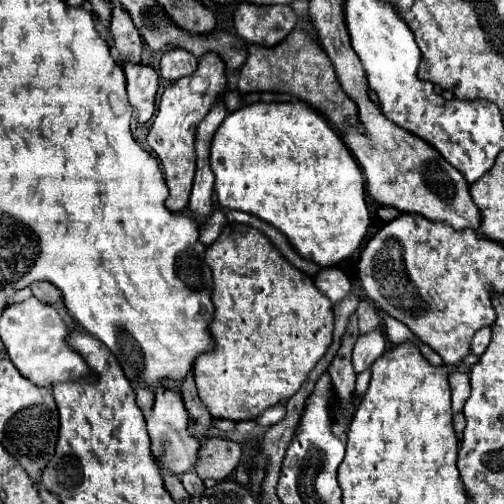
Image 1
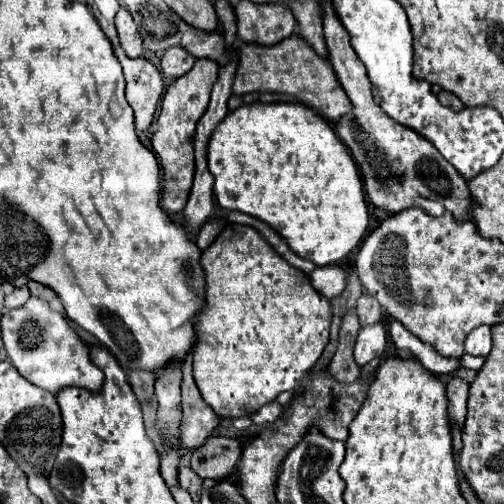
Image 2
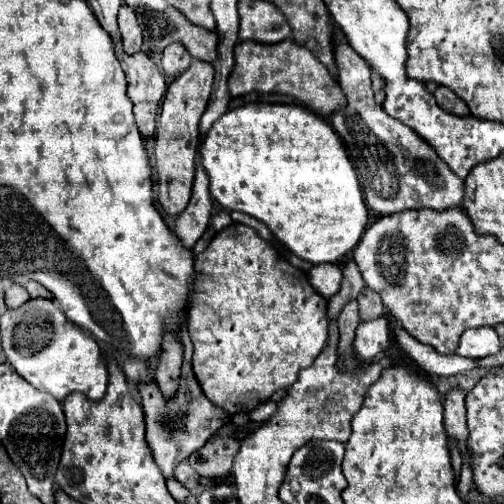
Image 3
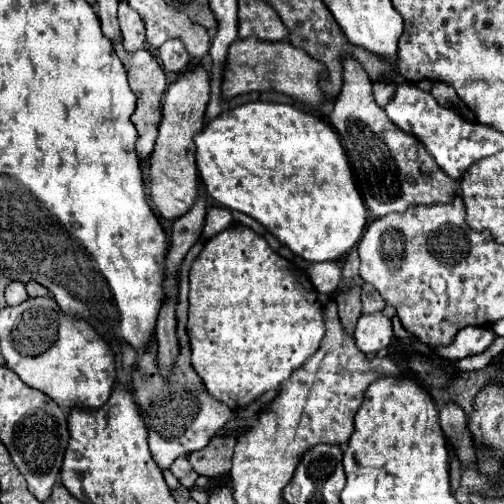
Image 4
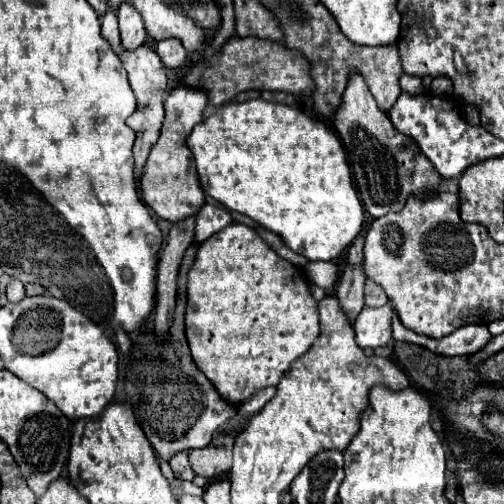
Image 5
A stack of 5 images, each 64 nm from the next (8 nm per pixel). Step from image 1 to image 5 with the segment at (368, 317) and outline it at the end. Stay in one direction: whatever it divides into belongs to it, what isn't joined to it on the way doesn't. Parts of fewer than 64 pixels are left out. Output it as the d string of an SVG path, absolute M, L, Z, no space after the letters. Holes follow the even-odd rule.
M366 280L366 306L384 306L388 304L388 296L386 292L374 282L374 280Z

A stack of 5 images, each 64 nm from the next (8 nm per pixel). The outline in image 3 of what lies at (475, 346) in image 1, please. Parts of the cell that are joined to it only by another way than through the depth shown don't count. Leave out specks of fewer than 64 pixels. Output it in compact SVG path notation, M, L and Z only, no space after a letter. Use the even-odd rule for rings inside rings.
M472 328L460 336L460 344L454 354L468 358L484 358L496 354L500 348L502 338L496 334L494 328Z

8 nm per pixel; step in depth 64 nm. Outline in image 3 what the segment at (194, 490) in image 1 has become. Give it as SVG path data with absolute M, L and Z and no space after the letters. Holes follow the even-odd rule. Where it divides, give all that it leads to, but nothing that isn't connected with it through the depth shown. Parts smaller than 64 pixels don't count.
M180 462L180 464L176 466L174 478L176 478L182 486L186 486L188 490L196 490L196 488L198 488L198 480L200 480L200 476L196 476L196 472L190 468L188 462Z

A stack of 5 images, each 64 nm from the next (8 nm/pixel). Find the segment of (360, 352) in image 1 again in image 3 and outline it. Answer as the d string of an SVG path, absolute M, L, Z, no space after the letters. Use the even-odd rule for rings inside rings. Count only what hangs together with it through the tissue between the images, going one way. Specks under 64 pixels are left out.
M380 316L374 320L364 320L356 328L354 350L364 362L378 356L390 344L390 322Z

